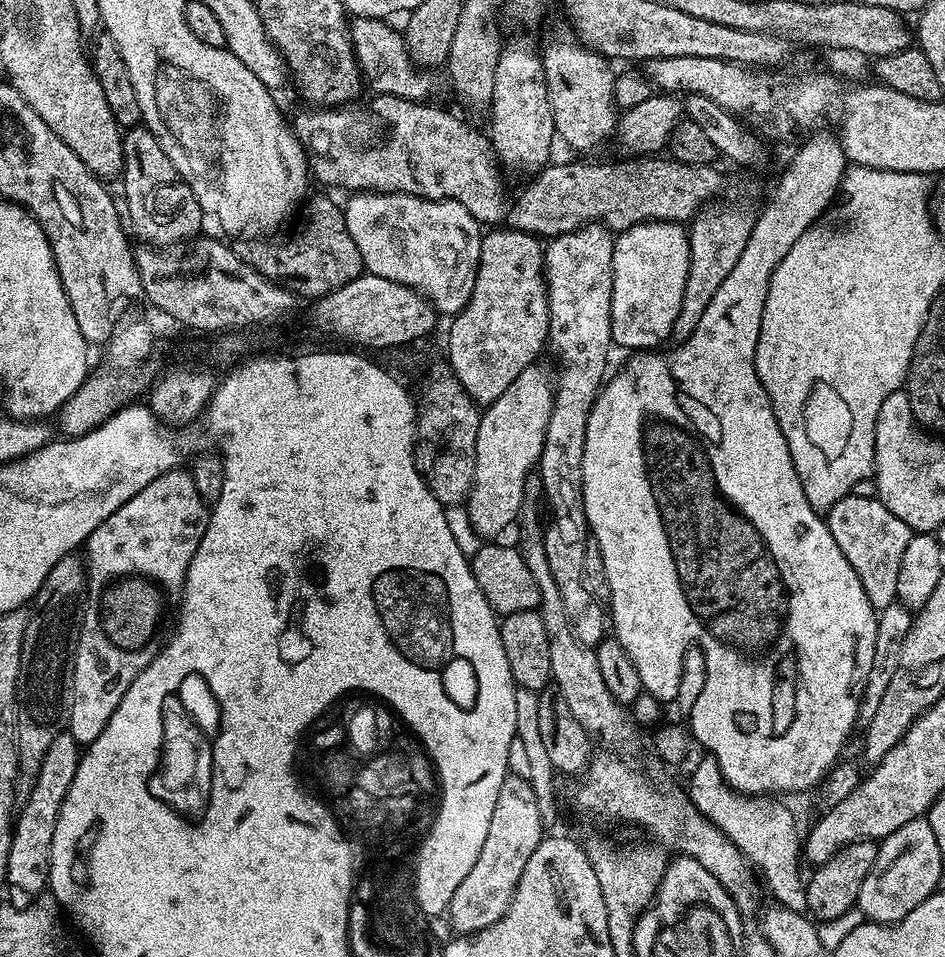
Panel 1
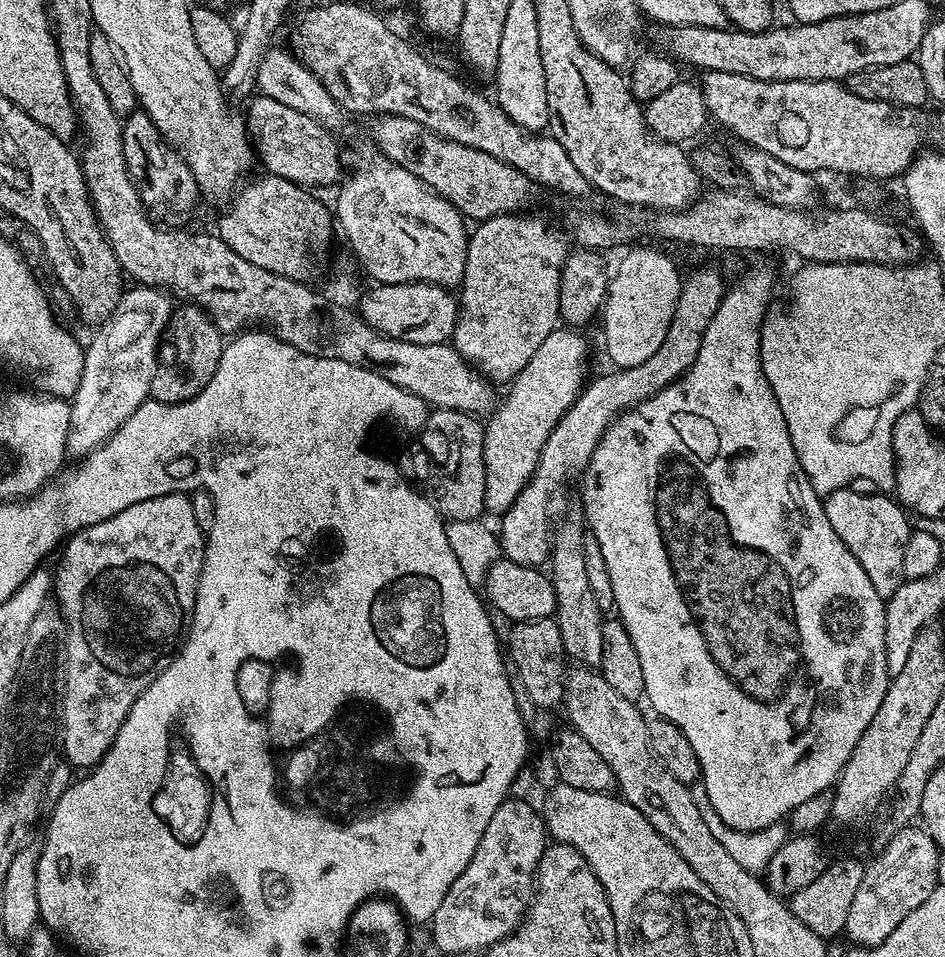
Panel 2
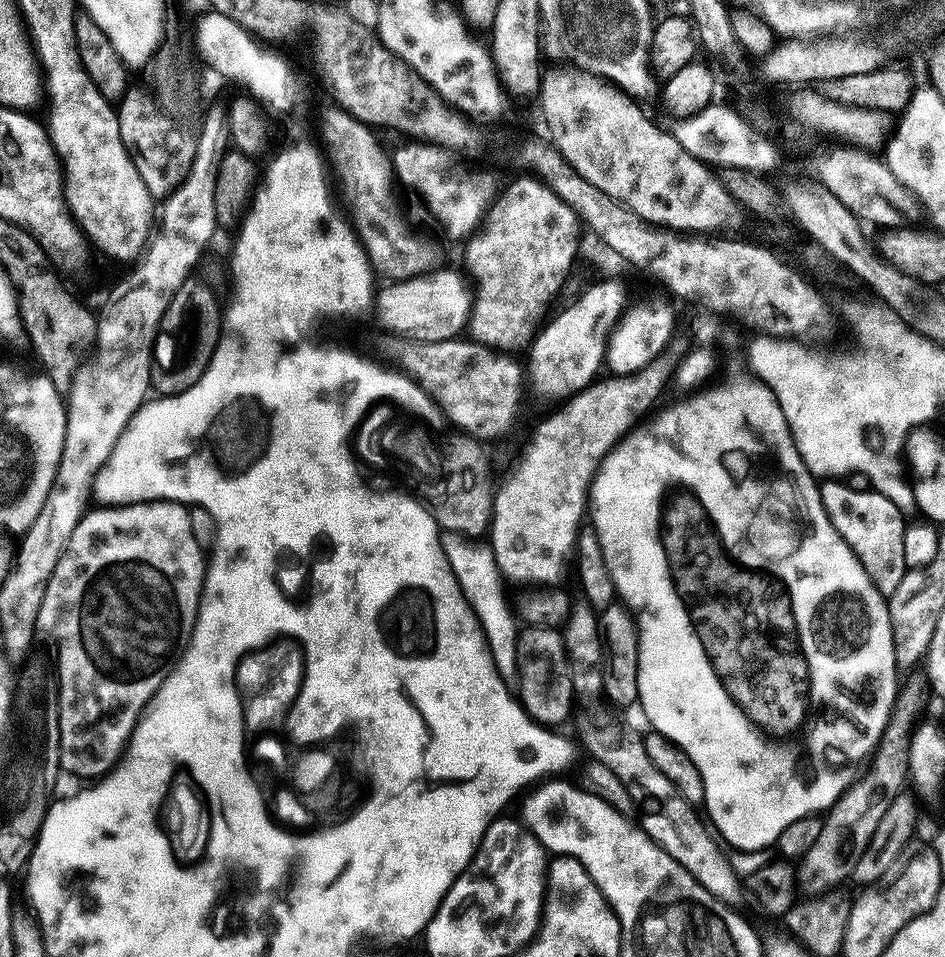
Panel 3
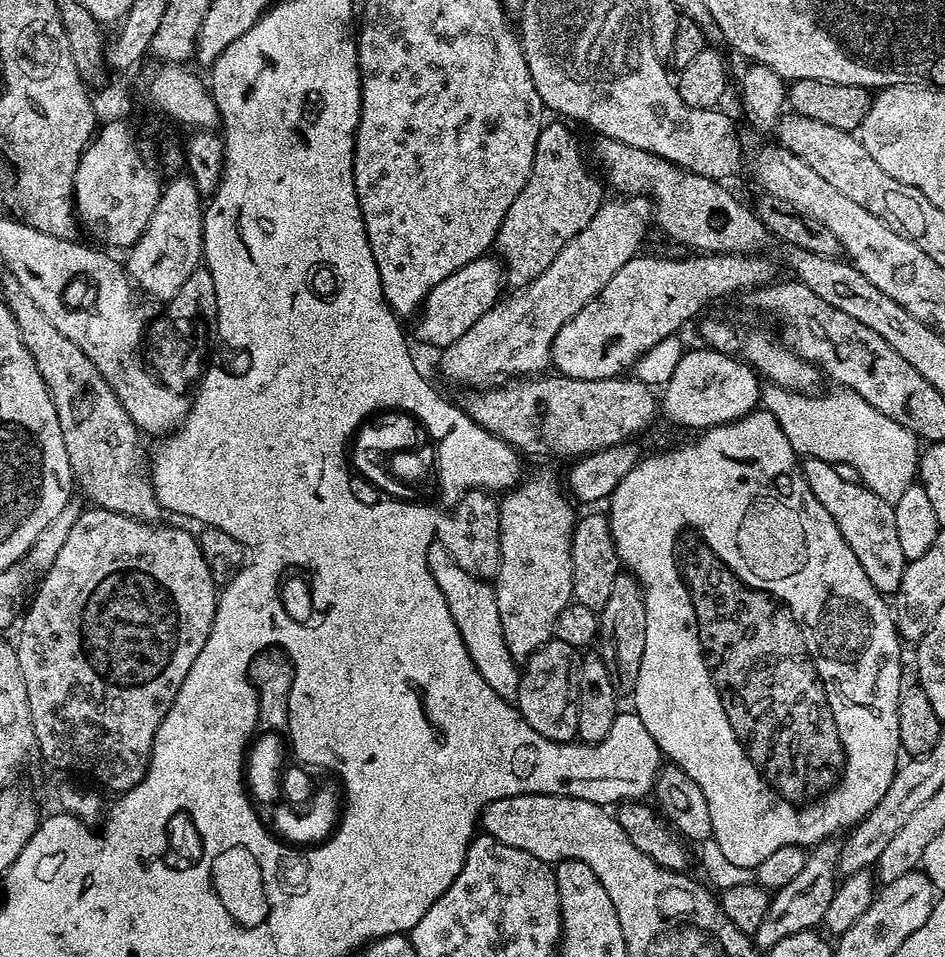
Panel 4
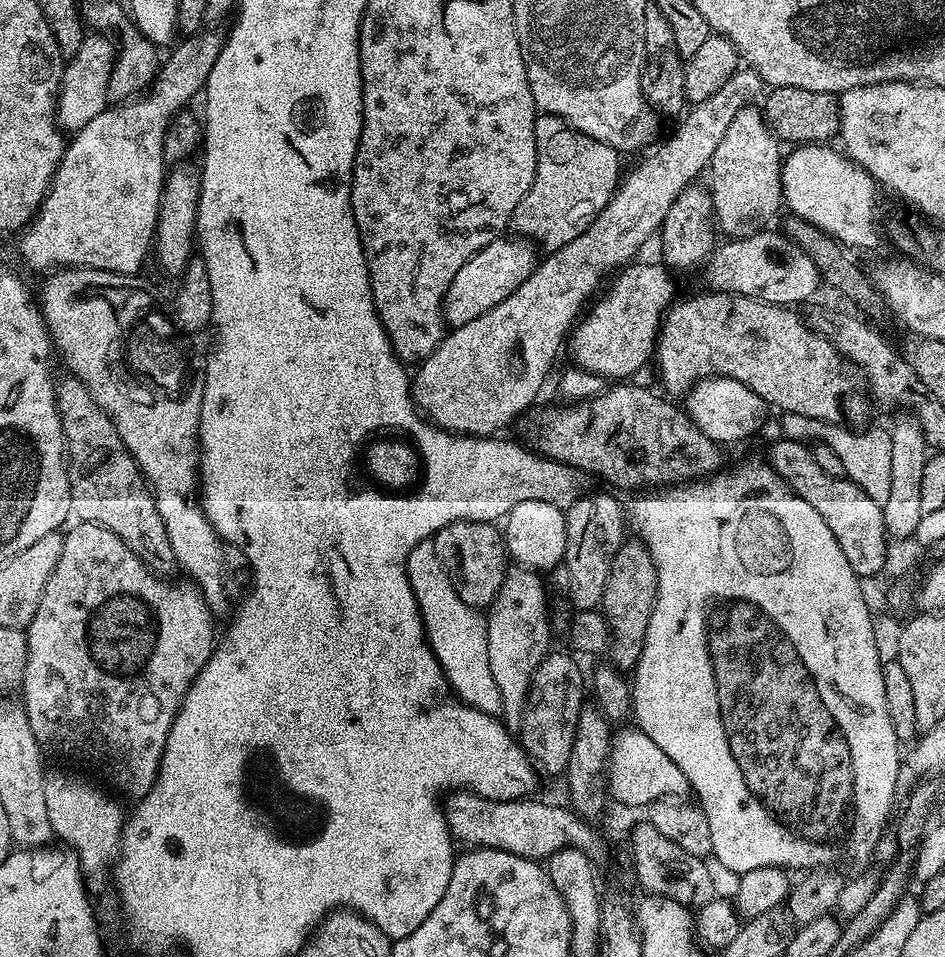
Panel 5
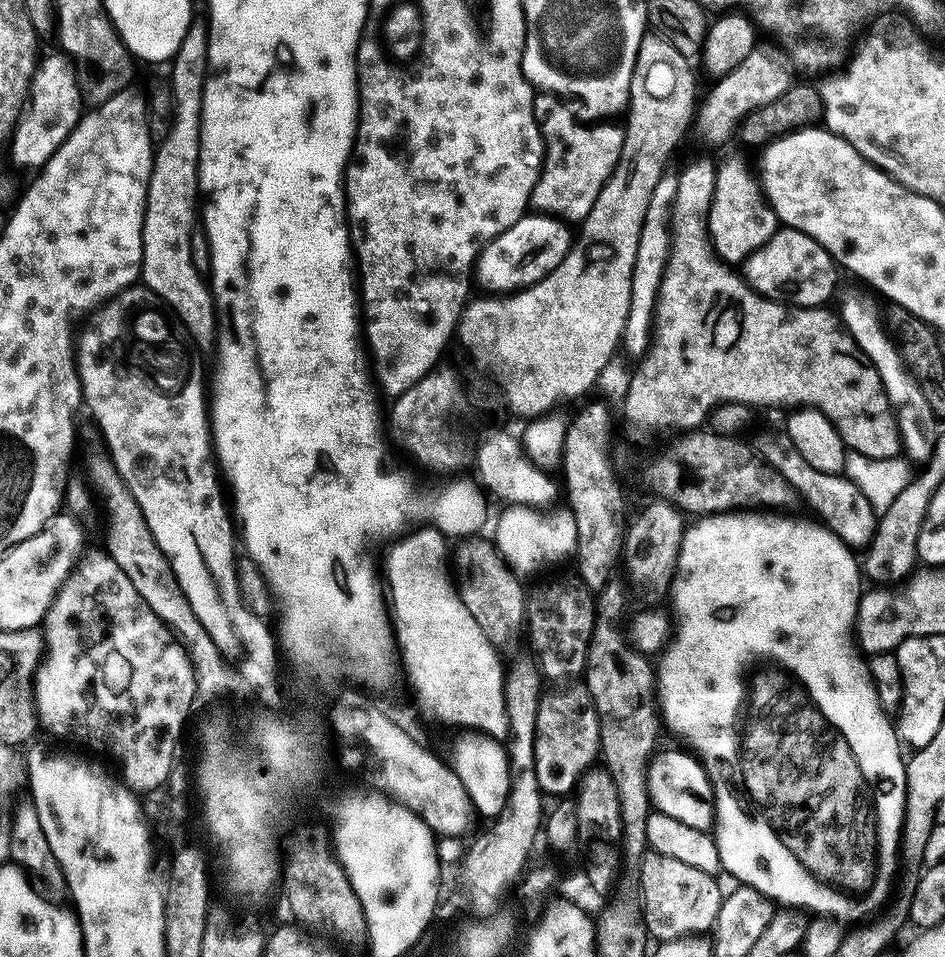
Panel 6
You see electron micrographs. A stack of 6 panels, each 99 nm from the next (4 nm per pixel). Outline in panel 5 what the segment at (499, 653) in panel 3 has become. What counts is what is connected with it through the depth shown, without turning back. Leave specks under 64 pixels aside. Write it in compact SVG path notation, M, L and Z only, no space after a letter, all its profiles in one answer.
M423 540L409 554L408 581L415 591L416 603L420 605L429 643L448 677L451 691L465 704L482 712L499 713L502 693L490 666L485 617L460 596L453 577L440 563L440 556L436 553L436 545L432 540Z

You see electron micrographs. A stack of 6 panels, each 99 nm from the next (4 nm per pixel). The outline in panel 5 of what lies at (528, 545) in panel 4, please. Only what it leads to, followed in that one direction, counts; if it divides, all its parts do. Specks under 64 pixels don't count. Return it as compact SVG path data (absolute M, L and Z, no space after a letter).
M523 566L513 569L505 575L503 586L487 609L486 623L490 666L503 694L500 697L502 716L509 727L515 728L523 721L524 703L534 674L550 651L552 624L548 621L548 592L540 581L541 573Z

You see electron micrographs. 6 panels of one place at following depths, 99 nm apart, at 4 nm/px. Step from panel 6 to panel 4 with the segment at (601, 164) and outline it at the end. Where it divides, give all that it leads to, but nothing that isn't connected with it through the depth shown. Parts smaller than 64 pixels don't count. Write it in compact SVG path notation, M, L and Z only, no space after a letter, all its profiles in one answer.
M548 122L540 129L530 178L518 198L510 202L510 210L506 210L506 218L502 218L502 226L496 232L495 251L500 251L498 256L507 283L509 280L516 290L524 289L538 278L606 200L601 177L588 169L580 153L579 138L564 124Z

